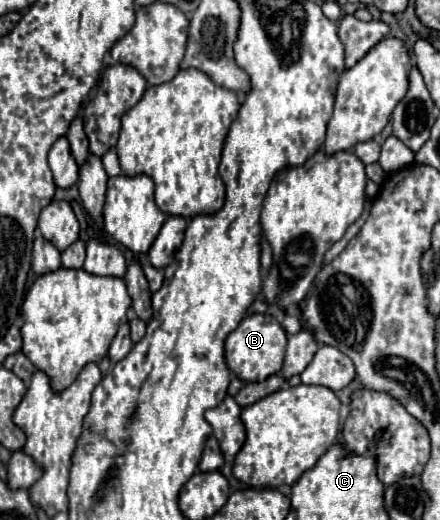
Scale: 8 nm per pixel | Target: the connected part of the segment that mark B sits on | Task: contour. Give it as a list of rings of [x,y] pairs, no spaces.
[[[248,315],[226,339],[226,365],[228,369],[244,383],[264,381],[270,375],[278,373],[284,361],[286,349],[286,331],[272,315]]]

